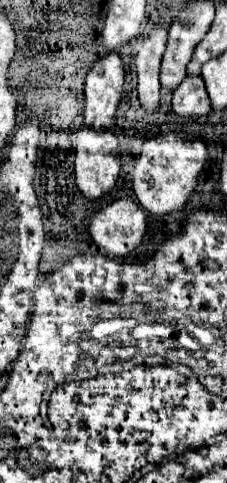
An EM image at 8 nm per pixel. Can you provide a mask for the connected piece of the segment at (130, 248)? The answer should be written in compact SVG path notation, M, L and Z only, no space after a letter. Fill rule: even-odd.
M119 198L97 210L89 224L95 244L109 256L135 256L147 228L147 216L131 198Z

